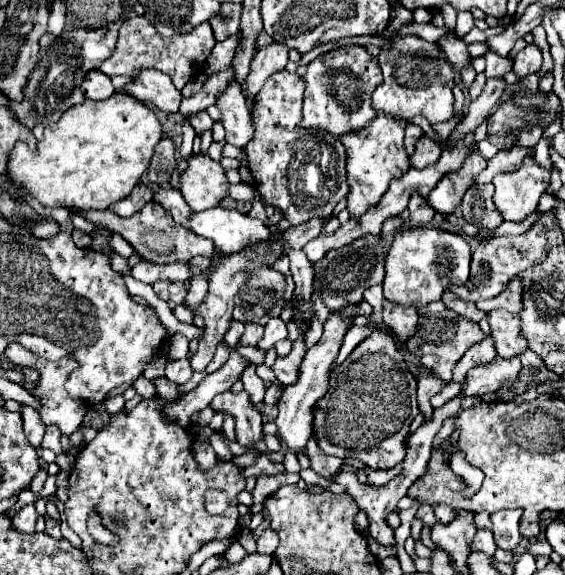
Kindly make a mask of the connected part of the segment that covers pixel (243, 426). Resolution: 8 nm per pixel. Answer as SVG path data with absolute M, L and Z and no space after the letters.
M225 391L225 393L217 395L209 403L209 407L215 413L227 413L235 419L235 435L241 445L249 447L255 441L263 439L261 413L253 407L253 403L249 401L249 395L245 391L241 391L241 393Z

